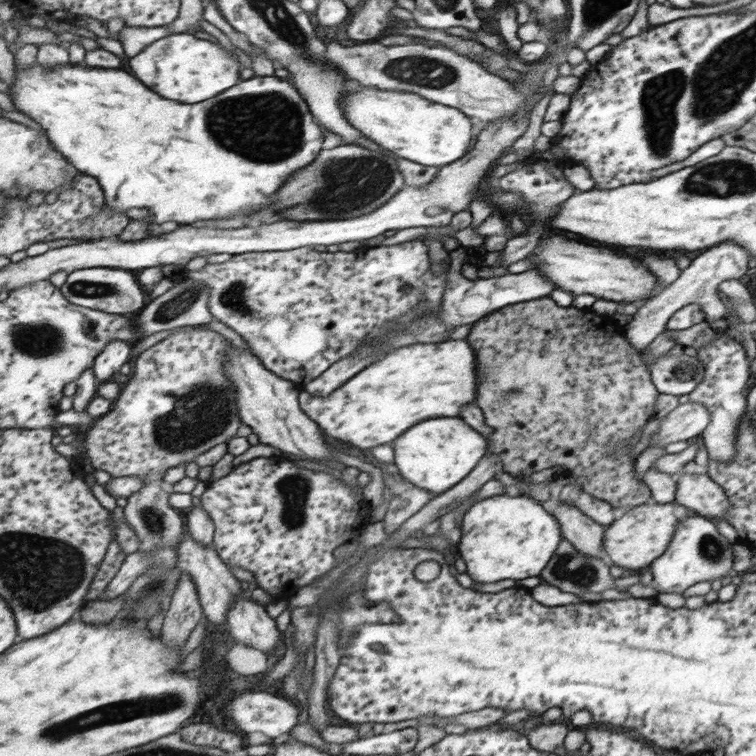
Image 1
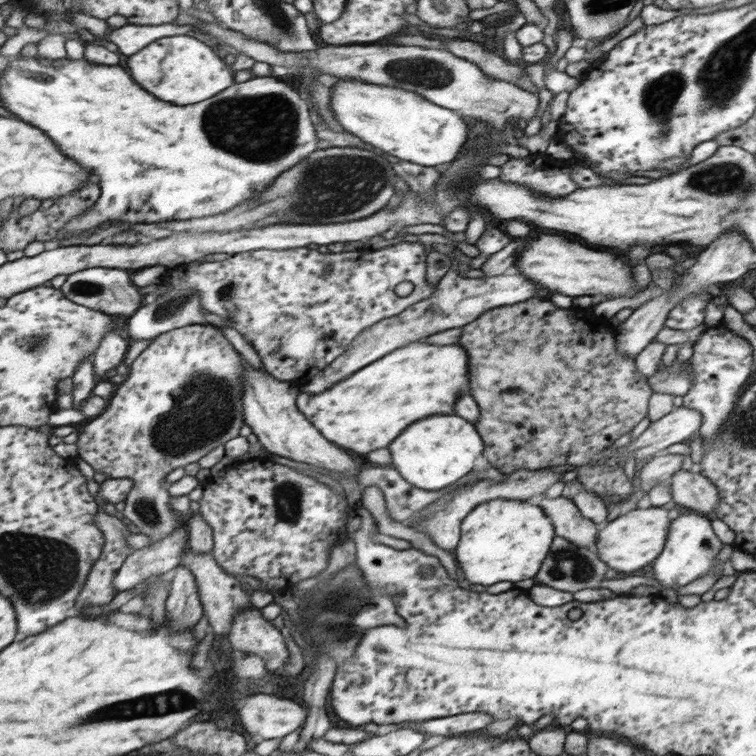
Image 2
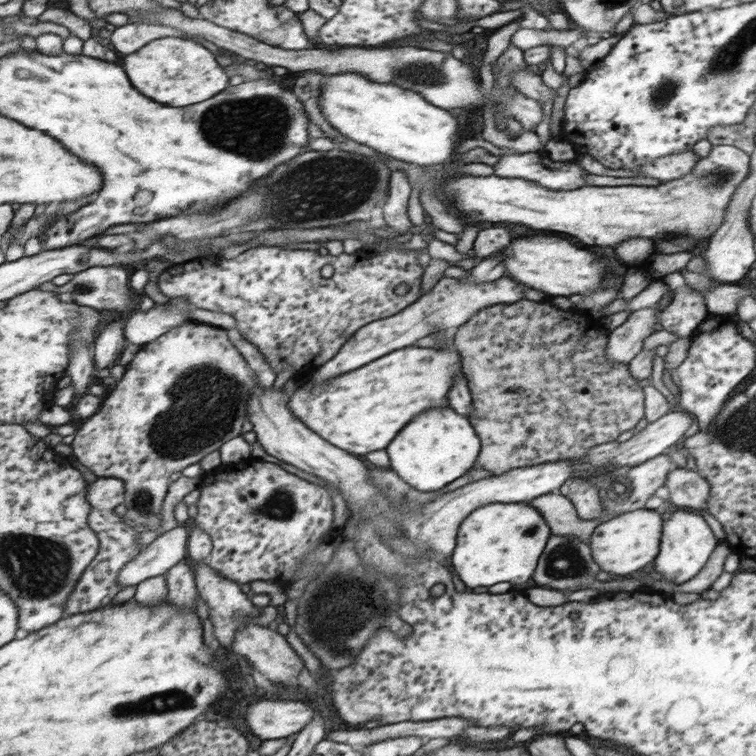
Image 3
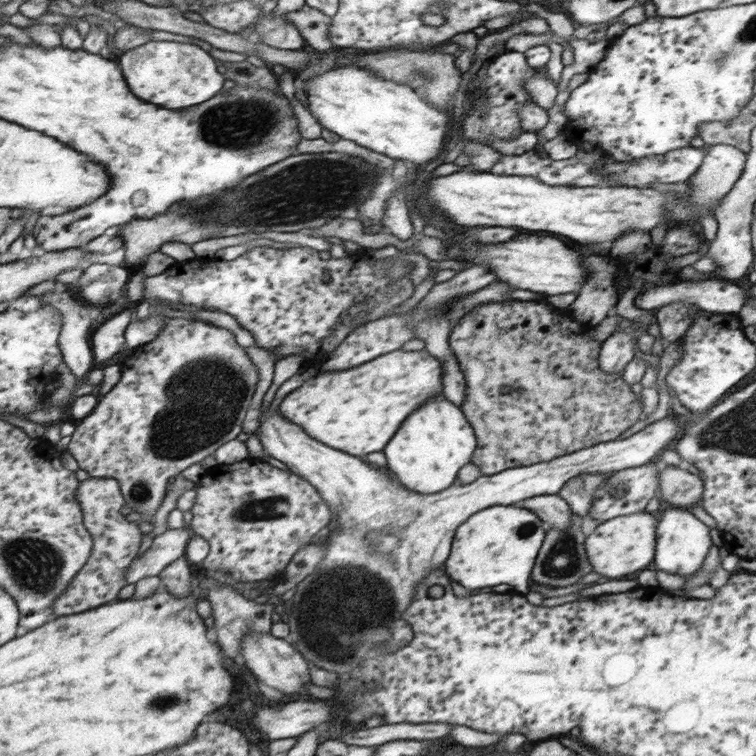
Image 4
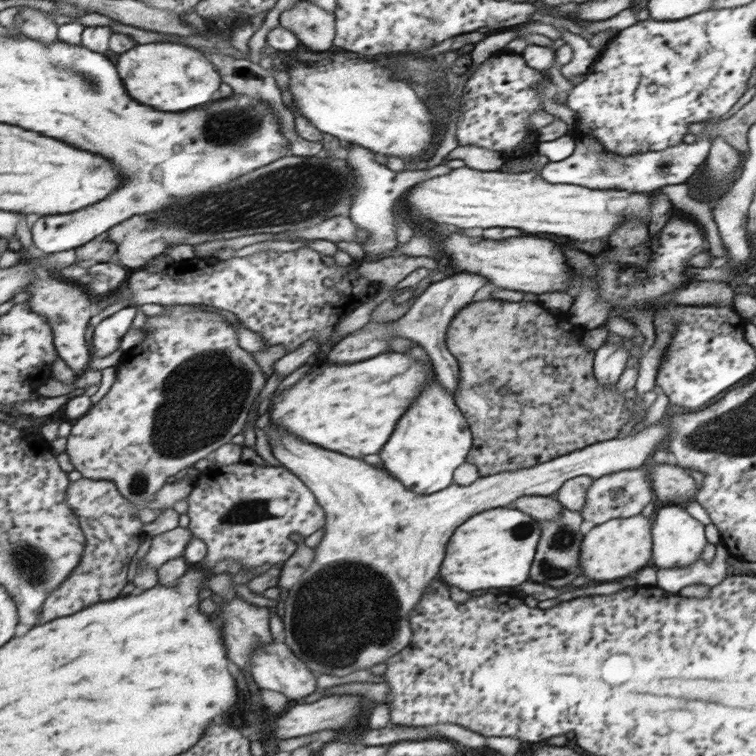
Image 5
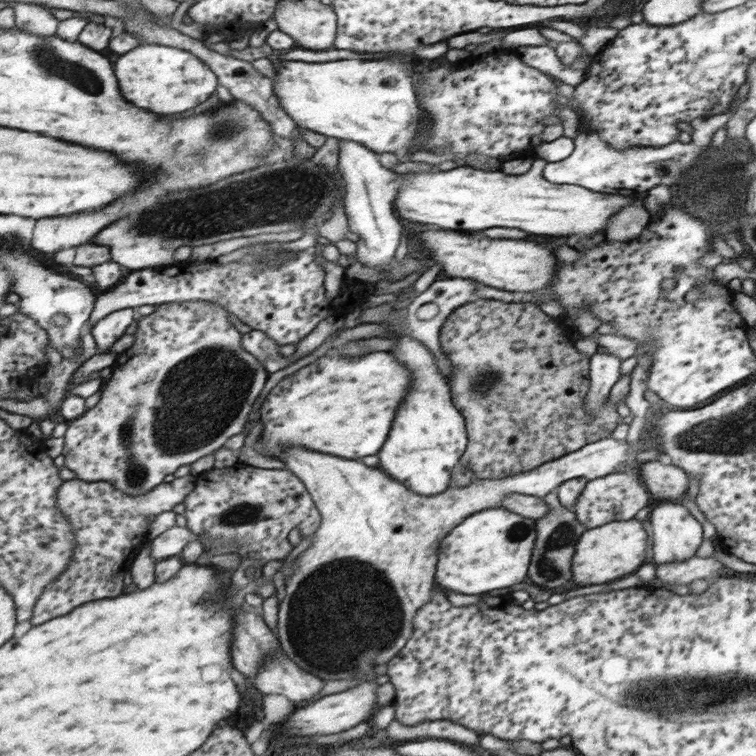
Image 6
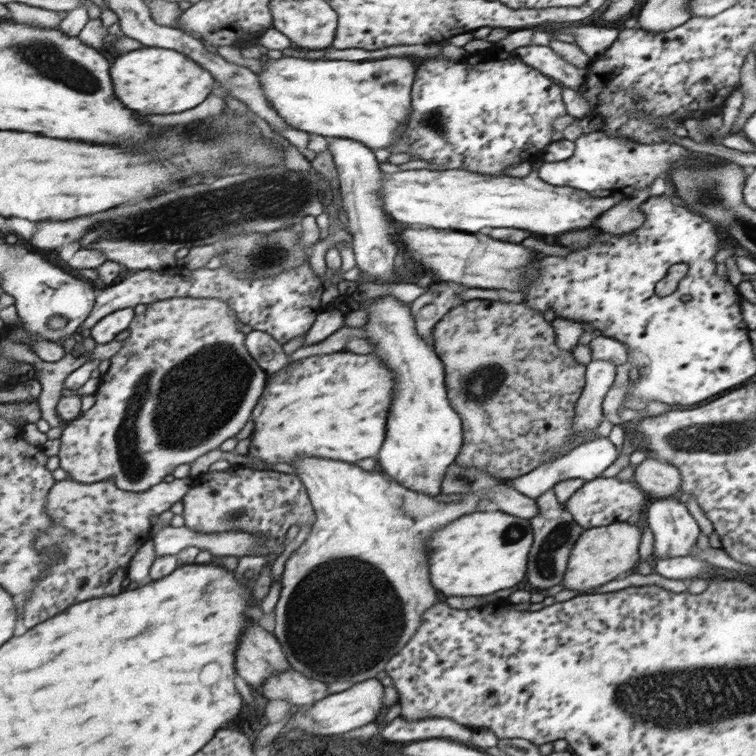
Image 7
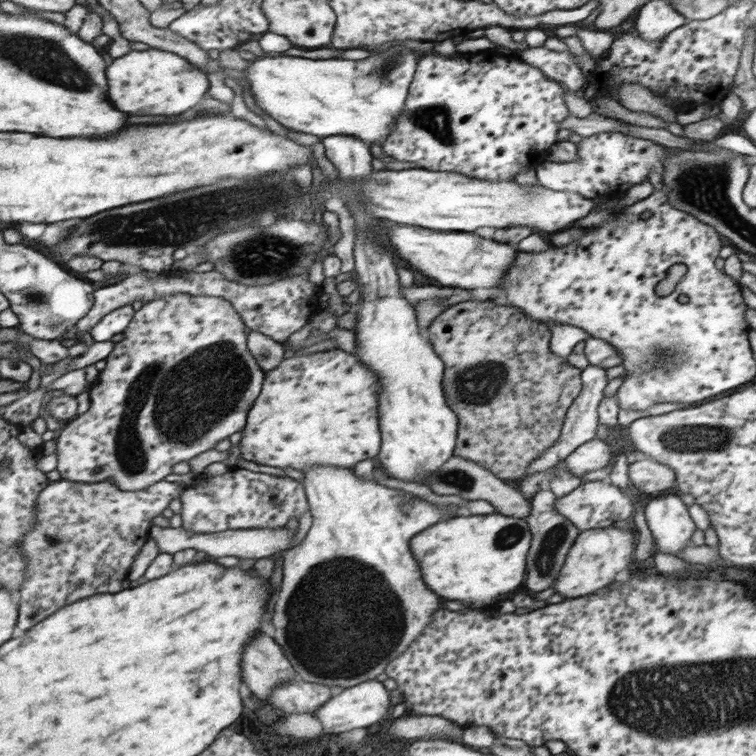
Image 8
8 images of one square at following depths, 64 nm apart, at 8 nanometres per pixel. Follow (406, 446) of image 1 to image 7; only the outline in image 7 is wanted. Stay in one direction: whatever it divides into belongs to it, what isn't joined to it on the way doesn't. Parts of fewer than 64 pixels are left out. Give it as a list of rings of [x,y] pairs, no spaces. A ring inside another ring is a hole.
[[[380,293],[379,300],[367,310],[364,338],[374,344],[371,354],[379,356],[396,378],[394,406],[390,408],[390,438],[381,447],[378,469],[410,490],[430,496],[440,494],[444,474],[456,461],[464,440],[462,420],[448,400],[445,367],[435,350],[417,333],[409,304]]]

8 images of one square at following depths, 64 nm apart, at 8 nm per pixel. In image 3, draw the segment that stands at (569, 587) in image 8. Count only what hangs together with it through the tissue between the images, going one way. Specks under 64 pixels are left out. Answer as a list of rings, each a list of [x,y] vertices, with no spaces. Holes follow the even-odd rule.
[[[636,509],[600,523],[590,535],[589,548],[592,558],[608,574],[632,574],[654,562],[661,552],[663,536],[662,516],[660,512],[648,509]]]

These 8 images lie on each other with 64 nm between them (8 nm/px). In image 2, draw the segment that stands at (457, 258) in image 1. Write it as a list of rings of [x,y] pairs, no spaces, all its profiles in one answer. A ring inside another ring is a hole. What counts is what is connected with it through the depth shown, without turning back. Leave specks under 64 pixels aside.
[[[452,264],[449,271],[437,283],[436,292],[432,297],[417,302],[416,305],[404,310],[396,317],[385,318],[378,321],[376,325],[364,330],[348,346],[348,349],[334,360],[334,366],[326,366],[326,370],[322,370],[322,374],[318,374],[318,378],[312,378],[304,386],[301,386],[302,392],[320,394],[320,392],[328,390],[332,384],[336,384],[338,380],[354,374],[356,370],[372,364],[375,360],[390,354],[397,348],[424,340],[429,335],[443,330],[463,327],[487,310],[524,302],[542,289],[542,286],[539,286],[533,280],[528,280],[520,273],[500,275],[496,276],[496,278],[494,276],[492,278],[462,278],[457,271],[458,265]]]

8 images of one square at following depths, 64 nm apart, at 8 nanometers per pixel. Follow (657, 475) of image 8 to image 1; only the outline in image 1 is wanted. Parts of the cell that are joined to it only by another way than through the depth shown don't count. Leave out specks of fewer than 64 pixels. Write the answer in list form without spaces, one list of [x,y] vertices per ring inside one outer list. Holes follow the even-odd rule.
[[[702,470],[694,474],[677,474],[675,501],[690,507],[698,515],[723,519],[729,500],[725,490],[712,481]]]

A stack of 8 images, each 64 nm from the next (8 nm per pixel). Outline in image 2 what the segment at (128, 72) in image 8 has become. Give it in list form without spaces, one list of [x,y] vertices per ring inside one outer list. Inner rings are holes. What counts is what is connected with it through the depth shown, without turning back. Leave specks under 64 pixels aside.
[[[185,34],[152,44],[150,48],[132,56],[128,60],[128,66],[130,70],[134,70],[134,78],[138,78],[142,86],[146,86],[146,90],[158,94],[158,98],[166,98],[166,102],[178,102],[178,106],[210,100],[236,82],[236,74],[232,66],[226,64],[223,56],[220,58],[212,46]]]

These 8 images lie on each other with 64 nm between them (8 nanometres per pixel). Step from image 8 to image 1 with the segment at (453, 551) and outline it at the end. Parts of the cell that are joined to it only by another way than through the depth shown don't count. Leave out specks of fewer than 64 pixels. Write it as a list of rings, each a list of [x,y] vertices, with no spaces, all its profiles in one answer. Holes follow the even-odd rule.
[[[494,495],[472,505],[461,521],[461,540],[455,548],[457,556],[466,563],[466,570],[476,582],[498,582],[498,580],[524,580],[530,576],[538,576],[548,560],[554,556],[562,535],[561,525],[552,514],[548,514],[540,504],[523,495]]]

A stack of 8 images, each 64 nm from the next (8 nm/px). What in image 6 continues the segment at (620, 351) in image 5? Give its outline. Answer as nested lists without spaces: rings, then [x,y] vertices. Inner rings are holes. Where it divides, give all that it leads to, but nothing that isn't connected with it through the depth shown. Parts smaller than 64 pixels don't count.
[[[596,352],[592,356],[591,366],[591,389],[589,394],[590,415],[598,412],[605,405],[611,388],[620,379],[619,356],[607,354],[607,352]]]

